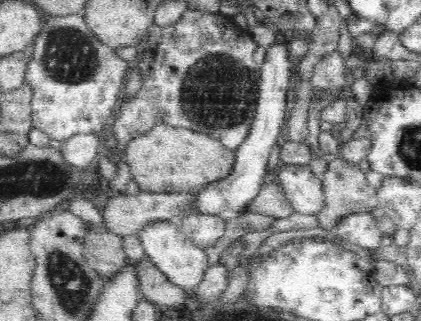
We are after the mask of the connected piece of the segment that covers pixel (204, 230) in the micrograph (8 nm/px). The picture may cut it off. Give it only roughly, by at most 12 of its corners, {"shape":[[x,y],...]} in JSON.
{"shape":[[191,213],[180,230],[205,249],[224,236],[218,215]]}

